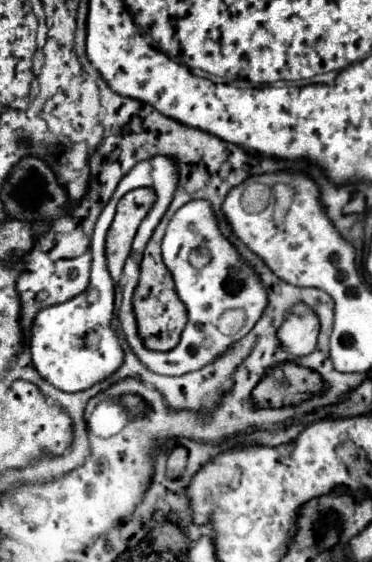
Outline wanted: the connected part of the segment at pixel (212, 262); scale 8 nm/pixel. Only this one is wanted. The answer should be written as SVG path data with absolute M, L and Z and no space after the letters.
M191 200L175 212L165 232L161 252L167 270L175 282L175 290L188 312L187 326L181 334L179 344L169 352L147 350L137 334L137 322L131 306L133 286L123 280L123 302L119 308L119 324L125 332L127 344L135 356L155 374L181 376L211 364L223 350L227 350L235 340L243 338L263 314L268 296L257 274L241 260L237 250L219 238L219 226L207 200Z

